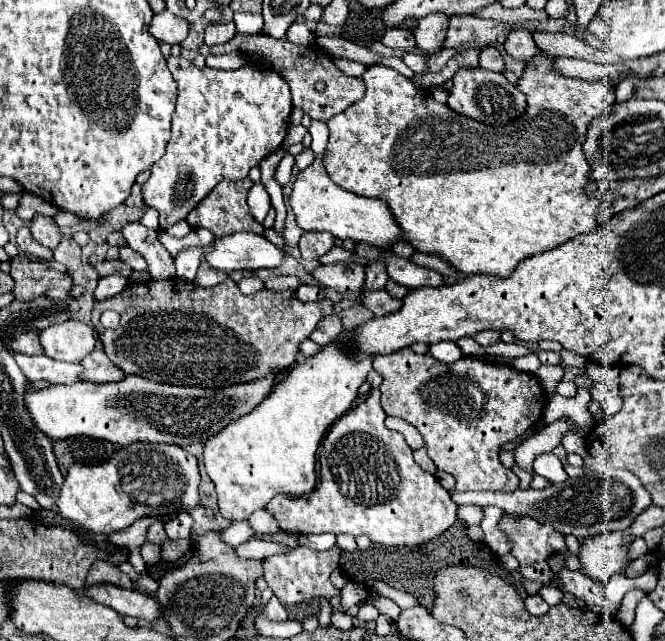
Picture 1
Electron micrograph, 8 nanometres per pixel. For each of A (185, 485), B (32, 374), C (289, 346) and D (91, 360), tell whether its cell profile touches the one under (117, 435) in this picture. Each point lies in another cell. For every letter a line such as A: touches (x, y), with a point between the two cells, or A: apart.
A: touches (153, 443)
B: touches (66, 383)
C: touches (199, 386)
D: touches (103, 382)

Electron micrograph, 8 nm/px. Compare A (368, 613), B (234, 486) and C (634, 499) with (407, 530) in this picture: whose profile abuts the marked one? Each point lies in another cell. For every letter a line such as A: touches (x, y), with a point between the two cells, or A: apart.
A: apart
B: touches (288, 496)
C: touches (453, 500)

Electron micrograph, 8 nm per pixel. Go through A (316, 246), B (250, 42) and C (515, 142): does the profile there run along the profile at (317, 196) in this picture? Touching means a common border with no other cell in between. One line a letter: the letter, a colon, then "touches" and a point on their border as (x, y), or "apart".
A: touches (320, 230)
B: touches (320, 120)
C: touches (358, 193)

